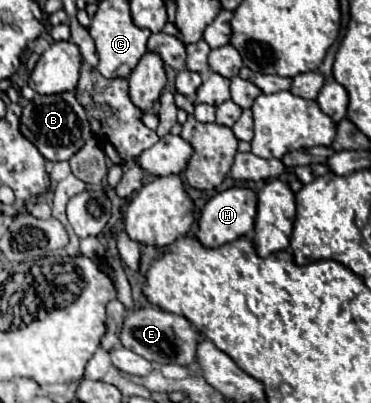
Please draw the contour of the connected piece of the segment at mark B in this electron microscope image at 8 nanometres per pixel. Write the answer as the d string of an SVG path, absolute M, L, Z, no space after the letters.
M70 91L58 93L58 95L36 95L32 101L26 101L22 107L22 115L20 115L20 133L48 161L68 161L92 137L86 111L78 103L76 95Z

